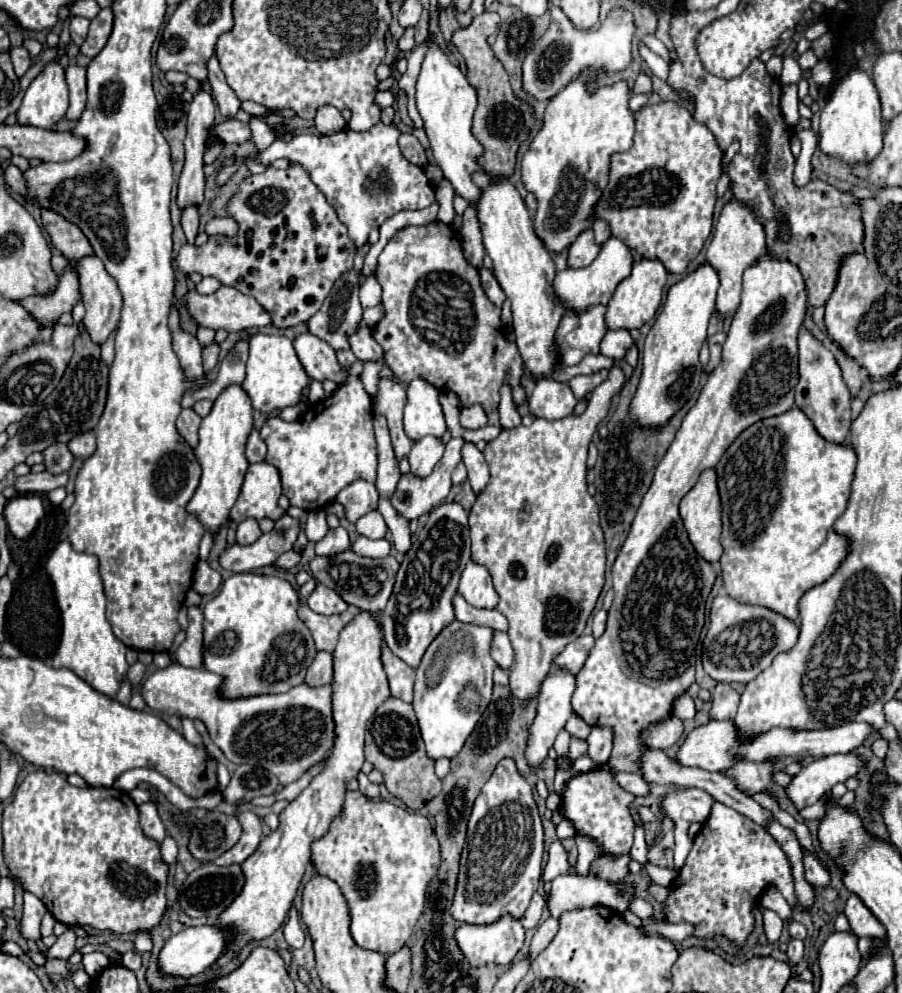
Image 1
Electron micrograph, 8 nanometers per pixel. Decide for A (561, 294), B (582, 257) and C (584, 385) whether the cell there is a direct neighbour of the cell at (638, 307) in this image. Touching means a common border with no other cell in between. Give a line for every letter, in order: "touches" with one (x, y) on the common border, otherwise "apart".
A: touches (619, 282)
B: apart
C: apart

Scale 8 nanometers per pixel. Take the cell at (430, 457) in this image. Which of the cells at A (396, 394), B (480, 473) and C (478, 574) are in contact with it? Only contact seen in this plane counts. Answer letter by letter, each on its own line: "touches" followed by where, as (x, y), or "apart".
A: touches (409, 449)
B: apart
C: apart

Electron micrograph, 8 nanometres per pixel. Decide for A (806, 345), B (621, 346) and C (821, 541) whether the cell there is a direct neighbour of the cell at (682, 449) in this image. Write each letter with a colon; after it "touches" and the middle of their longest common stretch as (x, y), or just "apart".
A: touches (798, 365)
B: apart
C: touches (747, 428)

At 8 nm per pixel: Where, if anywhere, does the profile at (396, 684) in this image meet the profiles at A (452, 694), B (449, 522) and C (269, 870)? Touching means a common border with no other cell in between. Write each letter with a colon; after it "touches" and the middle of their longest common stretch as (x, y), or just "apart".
A: touches (413, 685)
B: touches (397, 655)
C: touches (383, 669)

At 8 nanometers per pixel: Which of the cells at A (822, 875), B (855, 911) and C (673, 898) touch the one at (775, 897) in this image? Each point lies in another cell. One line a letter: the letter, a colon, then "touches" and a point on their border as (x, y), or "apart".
A: apart
B: apart
C: touches (765, 890)

